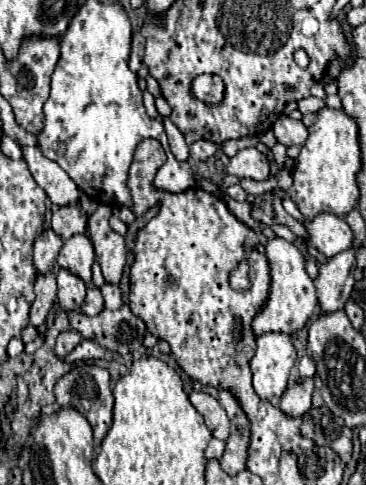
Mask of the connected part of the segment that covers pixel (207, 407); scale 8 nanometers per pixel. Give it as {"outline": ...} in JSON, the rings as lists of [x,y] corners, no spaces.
{"outline":[[[192,391],[188,395],[188,399],[202,413],[202,417],[206,419],[206,425],[212,431],[212,435],[222,439],[222,441],[226,441],[228,439],[228,425],[230,425],[230,421],[226,417],[224,407],[212,395],[202,393],[202,391]]]}

